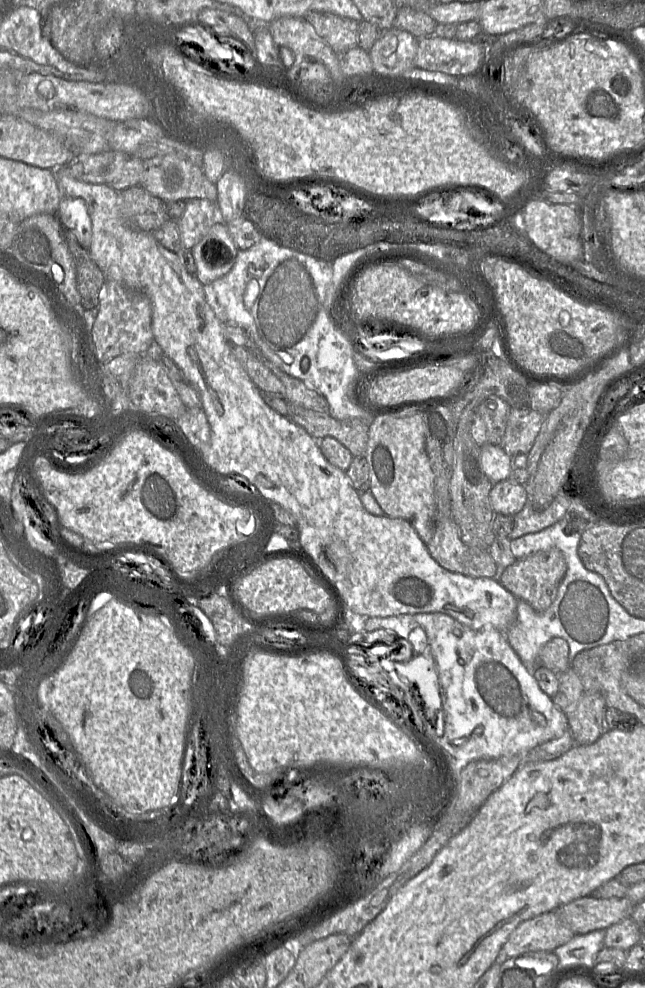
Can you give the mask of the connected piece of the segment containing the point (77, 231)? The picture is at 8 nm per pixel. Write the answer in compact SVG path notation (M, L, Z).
M62 196L57 218L63 226L65 239L74 235L80 246L89 248L92 239L92 224L83 199Z

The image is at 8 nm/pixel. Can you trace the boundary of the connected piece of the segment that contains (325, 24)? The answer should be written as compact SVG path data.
M318 11L307 13L304 18L336 53L344 53L358 46L359 22Z

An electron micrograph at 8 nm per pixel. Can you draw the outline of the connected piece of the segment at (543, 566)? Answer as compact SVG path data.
M551 548L523 559L517 559L504 569L500 583L517 599L527 602L535 612L542 613L557 597L559 585L566 571L567 564L562 552L557 548Z

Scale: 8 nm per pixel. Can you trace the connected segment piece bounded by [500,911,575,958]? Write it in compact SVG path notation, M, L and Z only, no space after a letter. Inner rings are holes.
M556 911L546 912L521 922L502 947L500 958L517 958L528 952L554 951L574 936Z

